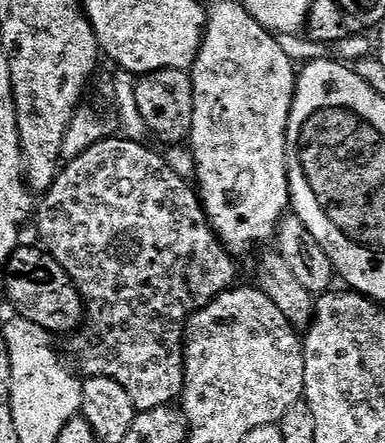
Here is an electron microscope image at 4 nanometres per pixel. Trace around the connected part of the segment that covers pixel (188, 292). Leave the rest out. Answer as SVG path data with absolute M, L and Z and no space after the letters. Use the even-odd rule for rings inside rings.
M107 137L102 142L92 145L84 153L80 153L75 160L67 162L59 170L54 178L54 183L41 196L40 202L36 207L36 219L38 215L38 235L42 238L40 247L45 254L50 255L64 268L68 277L72 277L74 288L82 294L82 302L88 312L88 327L90 331L82 329L69 340L70 351L74 354L74 359L87 372L87 376L99 375L105 379L116 381L132 397L132 405L135 412L156 409L157 407L169 407L181 396L182 386L186 380L186 370L184 369L184 332L190 316L199 311L201 307L207 307L211 301L222 291L229 291L235 286L234 263L235 256L223 247L217 235L210 228L210 220L206 217L206 211L202 208L202 200L198 198L197 190L187 180L180 178L177 173L170 168L161 154L157 155L152 148L146 147L145 142L125 139L123 137ZM117 239L131 239L134 242L134 252L125 259L122 255L113 255L110 246Z

